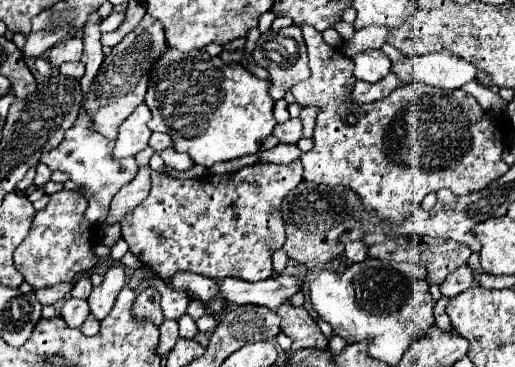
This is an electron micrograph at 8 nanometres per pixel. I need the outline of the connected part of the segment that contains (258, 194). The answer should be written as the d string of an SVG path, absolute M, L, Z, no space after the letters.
M293 161L289 165L273 165L273 163L257 163L251 167L243 167L237 173L225 173L225 175L215 175L215 181L211 175L203 175L197 179L181 179L181 177L171 177L165 173L151 173L151 191L149 197L145 201L141 201L135 209L131 209L123 219L121 219L121 229L123 229L123 239L129 243L129 251L133 255L139 257L141 263L151 265L151 269L155 269L155 273L159 273L159 277L171 277L171 273L177 271L191 271L191 273L199 273L199 275L207 275L207 277L237 277L243 281L261 281L271 277L273 273L273 265L271 265L271 255L275 249L283 247L285 241L285 223L281 217L281 203L285 199L285 195L295 189L299 183L303 181L301 177L301 161Z

